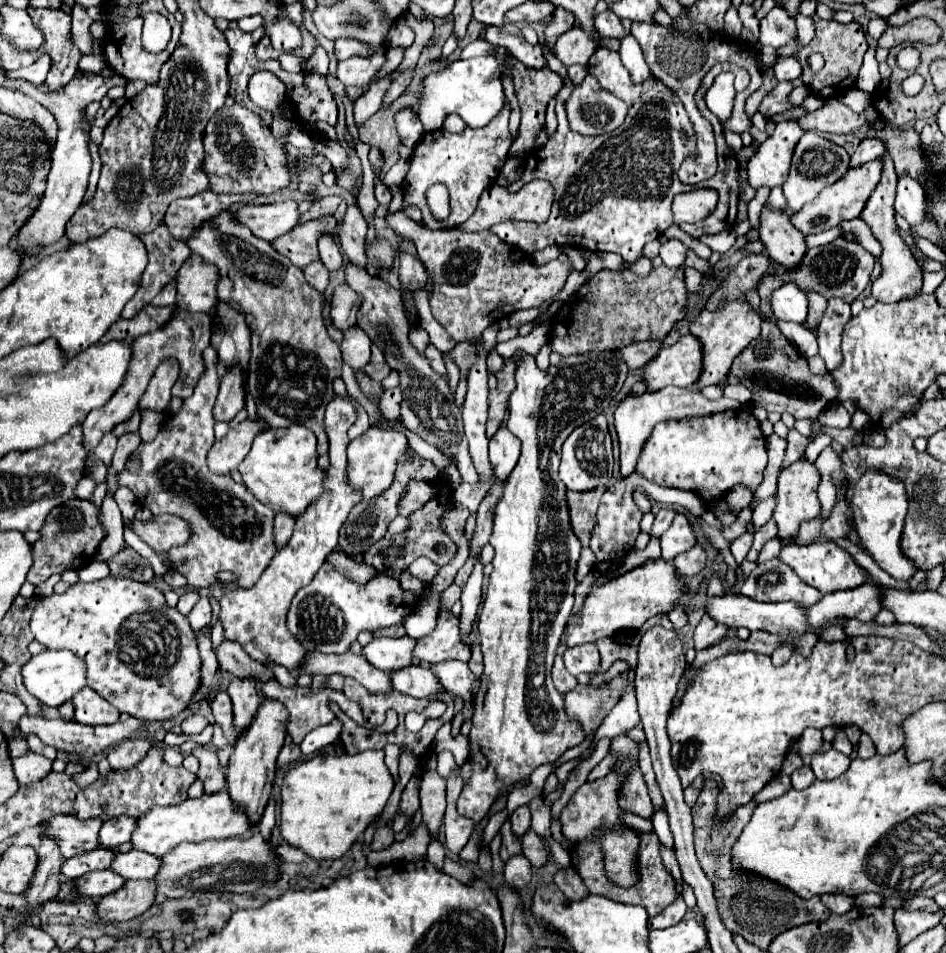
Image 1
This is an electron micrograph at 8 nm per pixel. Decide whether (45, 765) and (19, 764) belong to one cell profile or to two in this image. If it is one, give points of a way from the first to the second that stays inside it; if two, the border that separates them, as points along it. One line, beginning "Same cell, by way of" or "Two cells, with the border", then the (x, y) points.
Same cell, by way of (32, 764)

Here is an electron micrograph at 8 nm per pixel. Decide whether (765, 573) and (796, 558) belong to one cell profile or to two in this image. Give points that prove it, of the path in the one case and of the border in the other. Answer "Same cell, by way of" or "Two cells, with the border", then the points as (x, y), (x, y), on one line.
Two cells, with the border (777, 557), (794, 570), (800, 577), (800, 580), (803, 580), (812, 588), (817, 588), (823, 595)

